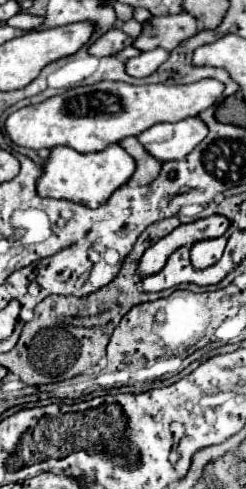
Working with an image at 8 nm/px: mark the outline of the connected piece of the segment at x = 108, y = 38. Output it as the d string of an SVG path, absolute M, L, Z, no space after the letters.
M112 29L112 31L104 33L96 43L92 43L88 51L94 57L108 57L108 55L116 55L118 51L122 51L130 43L132 43L132 39L124 31Z

